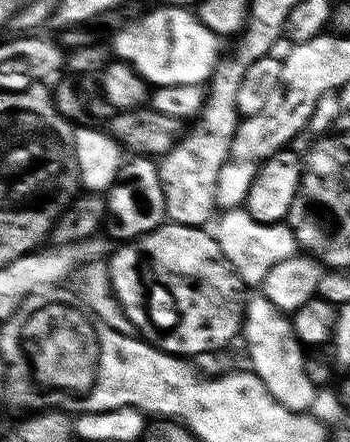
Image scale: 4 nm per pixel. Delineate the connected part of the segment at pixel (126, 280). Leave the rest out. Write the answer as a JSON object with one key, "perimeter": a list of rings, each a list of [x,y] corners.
{"perimeter":[[[167,220],[158,225],[155,229],[147,233],[140,233],[134,240],[128,241],[128,246],[120,245],[115,253],[109,259],[111,271],[111,289],[116,300],[120,304],[120,308],[128,316],[140,335],[152,347],[158,347],[167,354],[178,356],[190,356],[189,354],[203,354],[206,350],[215,350],[218,346],[223,346],[235,333],[240,333],[243,326],[244,305],[245,305],[245,291],[239,286],[234,286],[237,282],[237,274],[232,265],[227,261],[226,256],[222,254],[221,248],[218,246],[216,235],[202,225],[190,225],[186,221],[172,221]]]}

